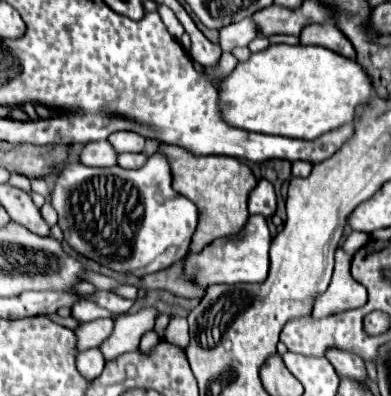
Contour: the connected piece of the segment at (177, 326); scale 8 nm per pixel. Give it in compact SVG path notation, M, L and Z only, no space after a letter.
M172 317L170 319L170 325L166 329L166 341L180 347L180 349L186 349L188 347L188 323L184 317Z

